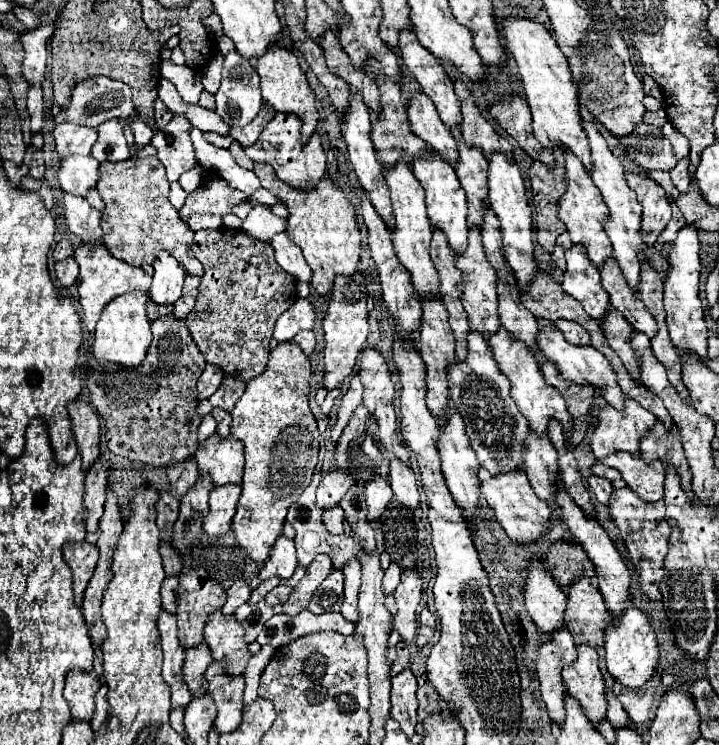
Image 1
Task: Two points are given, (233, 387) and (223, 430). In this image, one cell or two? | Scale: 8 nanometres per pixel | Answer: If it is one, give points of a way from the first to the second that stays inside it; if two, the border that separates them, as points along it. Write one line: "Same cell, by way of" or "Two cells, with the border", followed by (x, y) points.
Two cells, with the border (213, 408), (223, 408), (231, 411)

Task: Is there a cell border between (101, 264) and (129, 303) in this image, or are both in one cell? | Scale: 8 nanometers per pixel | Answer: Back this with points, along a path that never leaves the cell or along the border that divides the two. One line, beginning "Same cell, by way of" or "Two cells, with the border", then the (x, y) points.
Two cells, with the border (93, 333), (106, 304), (109, 304), (114, 298), (135, 291), (149, 293)

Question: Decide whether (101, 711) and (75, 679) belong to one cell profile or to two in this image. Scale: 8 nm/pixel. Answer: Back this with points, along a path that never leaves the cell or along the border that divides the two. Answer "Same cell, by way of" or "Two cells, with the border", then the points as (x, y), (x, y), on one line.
Two cells, with the border (89, 721), (92, 719), (92, 716), (94, 715), (94, 696), (96, 695), (96, 692), (98, 692), (98, 690), (100, 689), (101, 685)

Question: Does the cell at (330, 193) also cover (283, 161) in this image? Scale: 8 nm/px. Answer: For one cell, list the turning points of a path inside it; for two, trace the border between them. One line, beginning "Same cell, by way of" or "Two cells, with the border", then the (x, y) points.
Two cells, with the border (255, 163), (270, 165), (282, 182), (289, 184), (291, 187), (299, 188), (301, 191), (313, 191), (320, 183), (320, 180), (329, 174)

